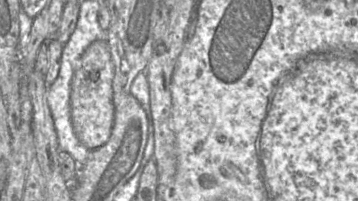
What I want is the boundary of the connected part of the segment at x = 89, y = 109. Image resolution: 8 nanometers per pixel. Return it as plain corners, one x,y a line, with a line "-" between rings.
94,41
84,51
71,82
71,119
79,141
89,150
104,145
110,138
115,108
112,81
114,66
107,41

